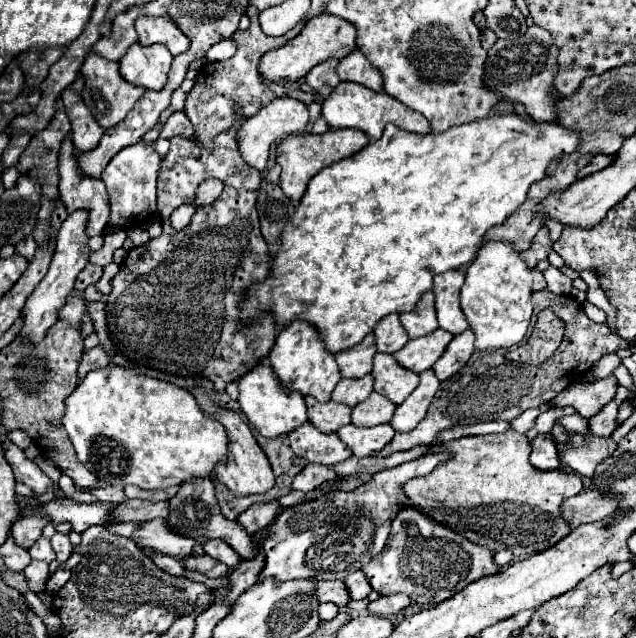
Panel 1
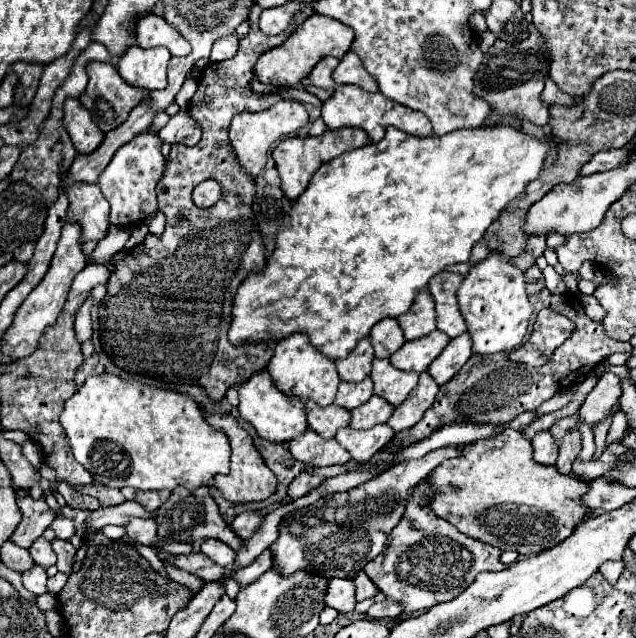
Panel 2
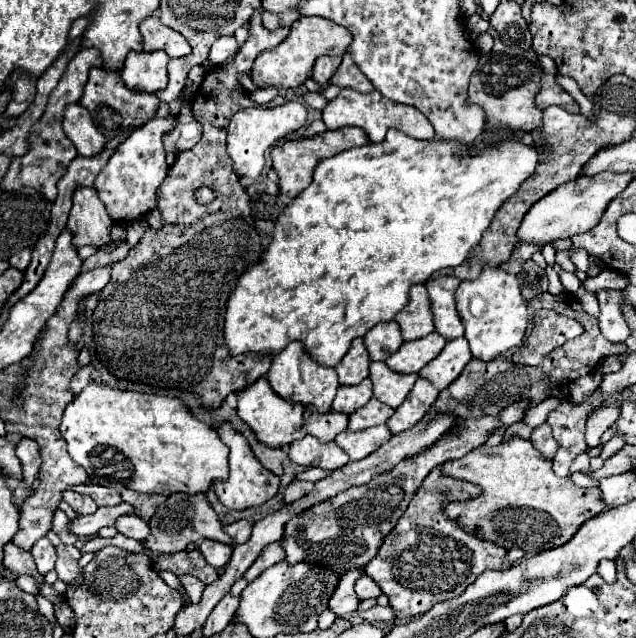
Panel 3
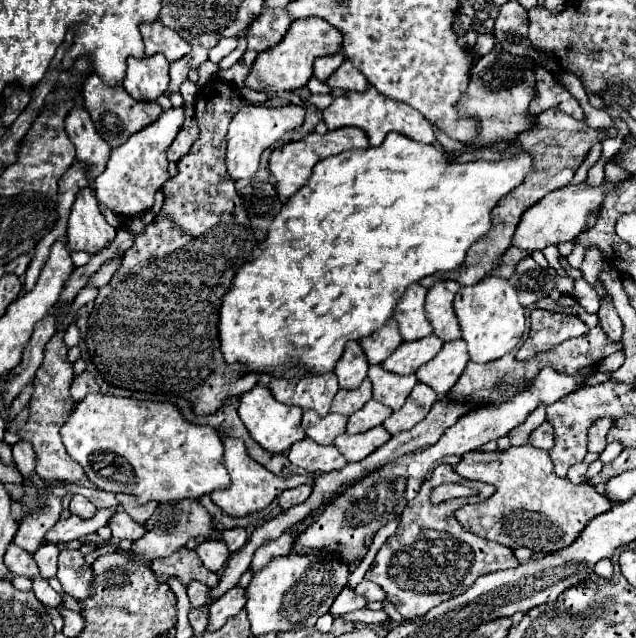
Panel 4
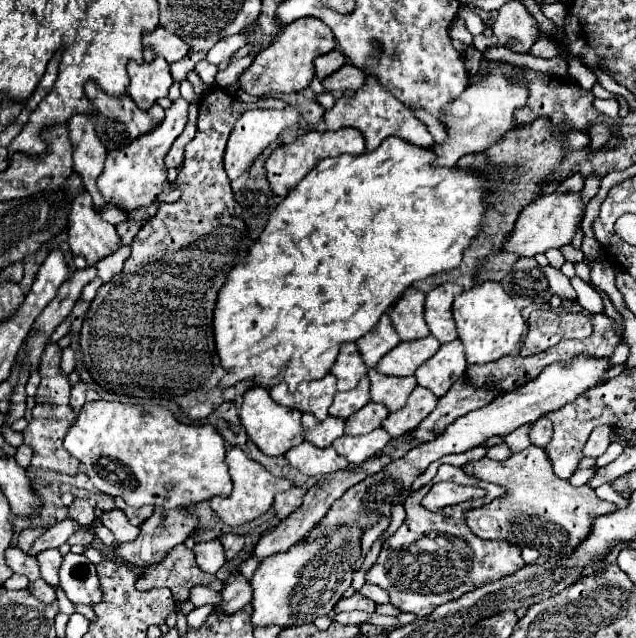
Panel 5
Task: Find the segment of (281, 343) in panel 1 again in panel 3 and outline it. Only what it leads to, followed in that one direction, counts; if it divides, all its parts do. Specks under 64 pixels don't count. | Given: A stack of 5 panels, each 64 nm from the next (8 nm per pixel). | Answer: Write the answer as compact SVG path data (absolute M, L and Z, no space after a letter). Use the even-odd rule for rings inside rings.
M300 342L288 344L282 352L278 352L278 356L272 358L272 366L268 370L268 382L278 396L292 400L292 402L300 402L300 404L312 404L320 412L326 412L332 406L332 400L340 386L336 370L314 360L306 352L304 344L300 344Z

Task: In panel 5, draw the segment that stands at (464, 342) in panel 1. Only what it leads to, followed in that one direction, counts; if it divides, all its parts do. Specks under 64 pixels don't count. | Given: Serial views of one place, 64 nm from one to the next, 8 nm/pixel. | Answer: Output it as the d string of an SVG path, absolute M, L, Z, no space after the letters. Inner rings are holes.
M454 340L442 344L440 350L432 356L432 360L426 360L416 370L416 380L420 386L432 390L440 398L464 374L466 364L468 362L464 356L464 346L460 344L460 340Z

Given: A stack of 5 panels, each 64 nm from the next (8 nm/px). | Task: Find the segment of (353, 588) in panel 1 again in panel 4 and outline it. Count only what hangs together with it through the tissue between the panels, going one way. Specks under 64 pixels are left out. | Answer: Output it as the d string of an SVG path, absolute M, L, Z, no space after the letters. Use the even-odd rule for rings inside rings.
M366 578L354 588L354 592L360 594L360 596L364 596L366 600L384 600L384 598L386 598L386 596L384 596L384 590L382 590L380 586L376 586L374 582L366 580Z

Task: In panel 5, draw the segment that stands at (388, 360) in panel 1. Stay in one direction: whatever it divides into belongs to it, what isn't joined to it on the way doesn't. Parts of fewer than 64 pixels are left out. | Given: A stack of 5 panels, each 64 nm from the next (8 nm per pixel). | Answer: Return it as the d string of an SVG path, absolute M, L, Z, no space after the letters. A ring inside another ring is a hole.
M376 368L368 370L368 378L372 382L372 388L370 388L372 400L384 404L390 412L400 410L406 404L410 392L416 386L416 378L414 376L406 376L406 378L384 376Z

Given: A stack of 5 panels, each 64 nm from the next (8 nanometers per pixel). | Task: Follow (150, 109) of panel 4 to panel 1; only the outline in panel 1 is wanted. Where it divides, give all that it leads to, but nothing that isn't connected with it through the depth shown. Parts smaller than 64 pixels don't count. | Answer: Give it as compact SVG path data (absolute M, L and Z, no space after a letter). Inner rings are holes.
M90 52L84 66L82 66L82 74L84 74L84 80L86 80L86 88L82 90L82 98L86 102L86 106L90 108L92 116L98 120L98 124L102 128L112 128L116 126L118 122L122 122L126 118L126 114L134 108L134 104L142 98L144 94L144 88L138 88L138 86L132 86L130 82L126 82L122 76L120 76L120 70L118 70L118 62L112 62L112 60L106 60L102 58L100 54L96 52Z

